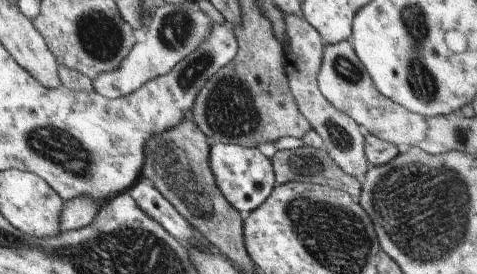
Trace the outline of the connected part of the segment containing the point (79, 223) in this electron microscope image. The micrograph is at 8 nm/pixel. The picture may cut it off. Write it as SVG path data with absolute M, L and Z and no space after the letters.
M81 195L81 199L71 199L63 205L61 215L59 215L59 229L63 231L77 231L93 222L96 212L104 201L91 201Z

